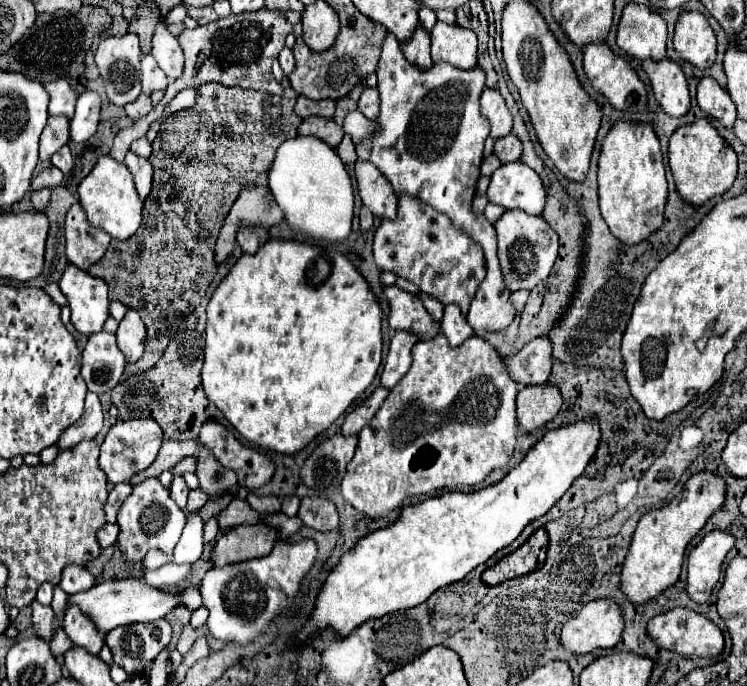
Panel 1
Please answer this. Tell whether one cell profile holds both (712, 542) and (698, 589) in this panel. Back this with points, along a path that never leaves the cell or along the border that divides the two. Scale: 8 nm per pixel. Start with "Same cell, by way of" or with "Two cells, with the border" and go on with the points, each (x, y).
Same cell, by way of (706, 559)

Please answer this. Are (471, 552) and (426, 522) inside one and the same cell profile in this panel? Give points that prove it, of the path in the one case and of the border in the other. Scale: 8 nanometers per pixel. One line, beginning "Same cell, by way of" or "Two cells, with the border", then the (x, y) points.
Same cell, by way of (447, 546)

